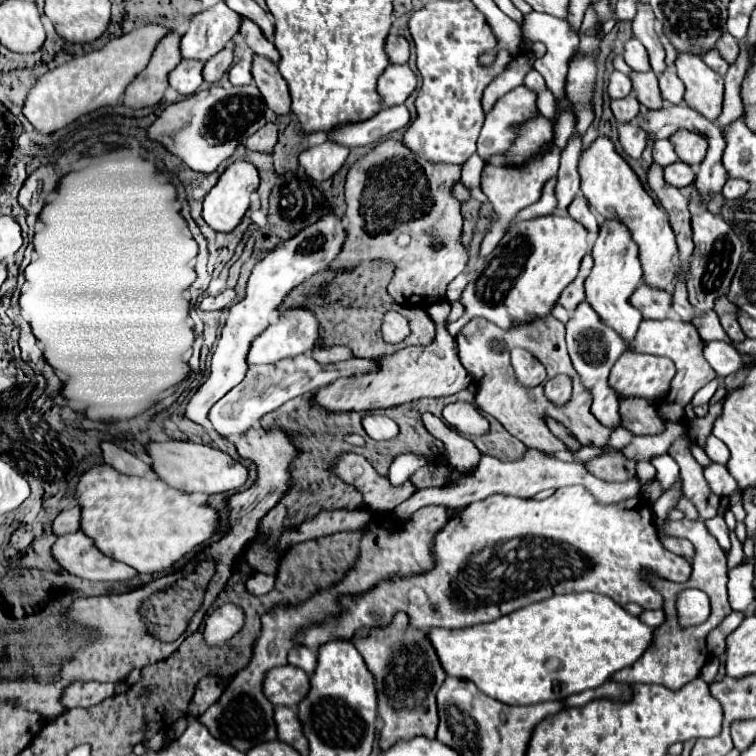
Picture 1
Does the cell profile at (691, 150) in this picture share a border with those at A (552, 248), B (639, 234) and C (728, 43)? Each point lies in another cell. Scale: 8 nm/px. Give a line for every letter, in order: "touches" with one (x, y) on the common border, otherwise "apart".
A: apart
B: apart
C: apart

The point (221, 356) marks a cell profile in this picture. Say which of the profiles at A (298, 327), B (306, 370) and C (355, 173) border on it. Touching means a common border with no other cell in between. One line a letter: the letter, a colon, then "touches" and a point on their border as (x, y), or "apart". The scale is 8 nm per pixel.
A: touches (261, 332)
B: touches (226, 393)
C: touches (342, 243)

